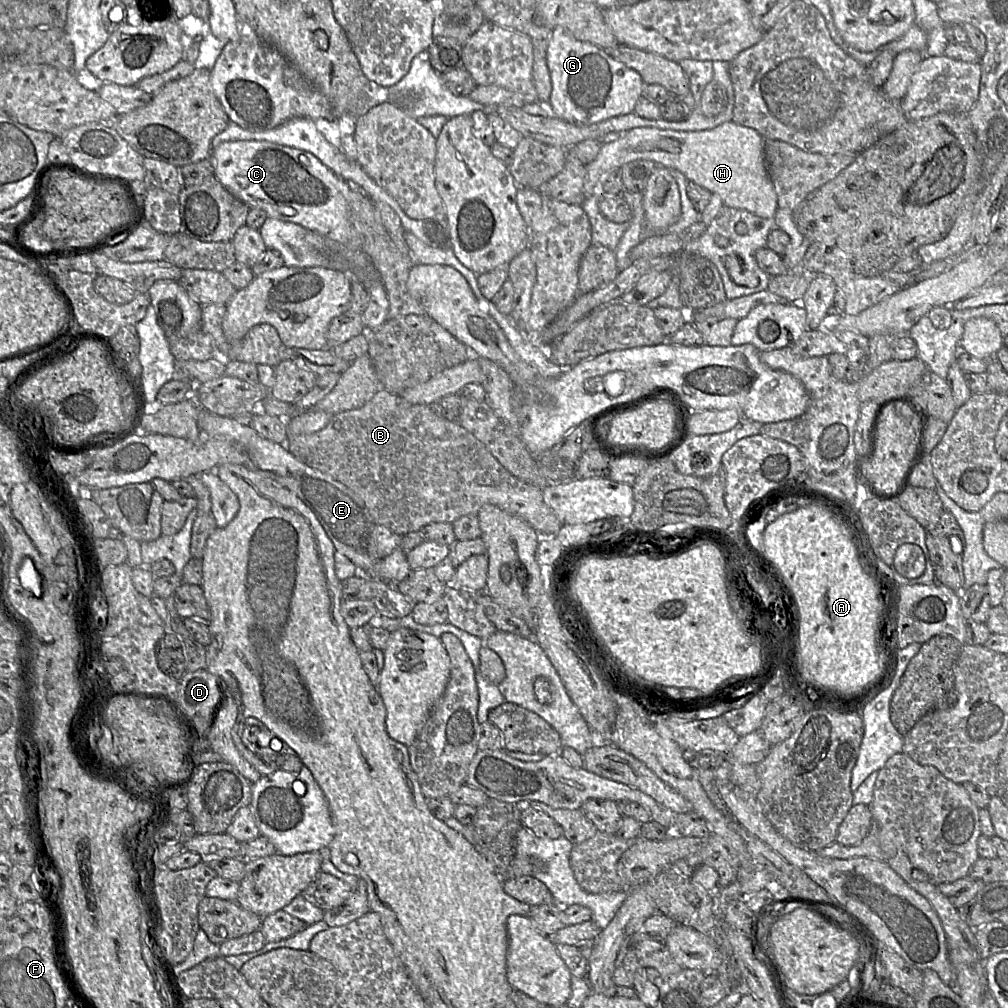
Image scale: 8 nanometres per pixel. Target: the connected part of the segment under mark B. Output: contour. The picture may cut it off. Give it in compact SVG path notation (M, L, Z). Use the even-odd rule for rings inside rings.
M380 389L373 399L361 408L332 415L328 425L318 432L303 435L288 433L285 446L304 464L318 469L346 485L363 500L375 525L383 525L401 537L411 532L421 531L426 525L432 522L453 523L462 516L477 514L480 508L486 504L495 505L509 514L522 519L540 535L540 538L555 537L562 527L561 521L550 507L545 504L542 496L542 488L528 484L512 475L473 434L463 428L458 422L451 422L437 416L429 405L409 403L400 395L390 393L385 389Z

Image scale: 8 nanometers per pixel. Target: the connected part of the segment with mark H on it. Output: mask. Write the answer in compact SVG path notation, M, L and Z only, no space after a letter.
M734 122L723 123L713 129L703 131L676 131L652 127L633 128L609 143L605 143L596 158L586 165L584 194L586 198L599 193L605 175L615 168L634 160L651 160L657 165L676 169L683 173L688 181L694 182L712 194L717 194L724 206L744 209L761 218L773 218L778 210L777 194L767 172L764 156L765 138L756 130Z

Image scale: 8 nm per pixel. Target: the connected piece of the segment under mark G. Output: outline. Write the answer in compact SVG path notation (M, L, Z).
M563 28L551 29L546 62L552 91L549 104L556 117L577 125L591 125L606 119L632 113L637 100L644 95L645 83L641 75L595 44L581 41Z

